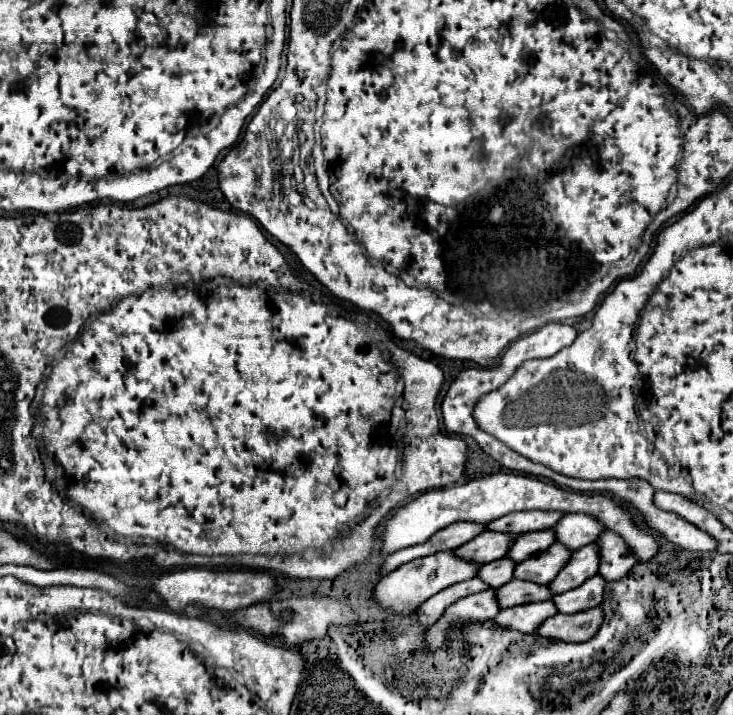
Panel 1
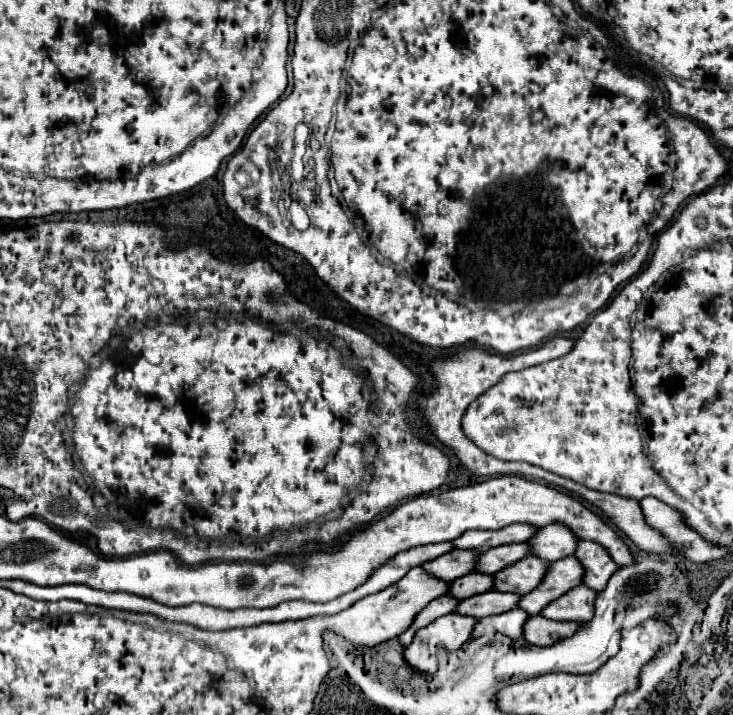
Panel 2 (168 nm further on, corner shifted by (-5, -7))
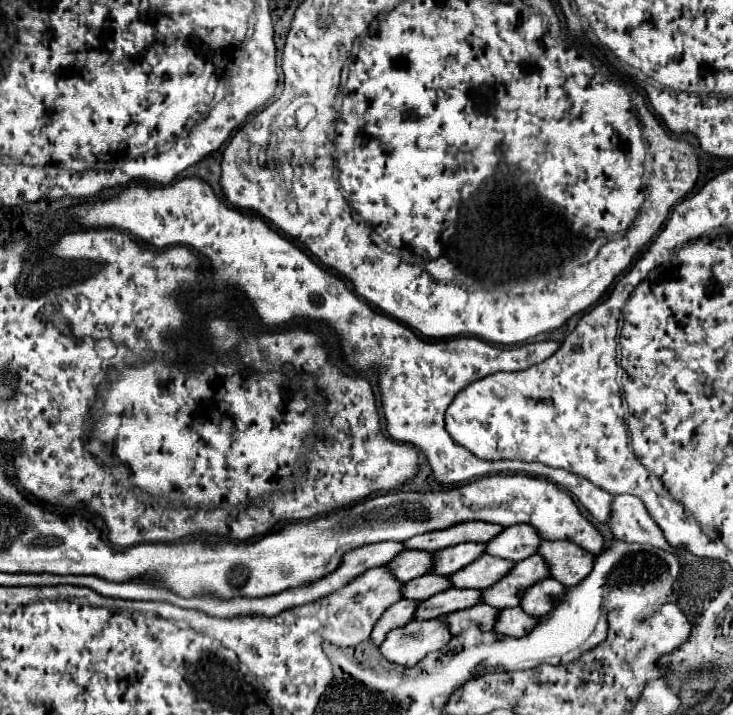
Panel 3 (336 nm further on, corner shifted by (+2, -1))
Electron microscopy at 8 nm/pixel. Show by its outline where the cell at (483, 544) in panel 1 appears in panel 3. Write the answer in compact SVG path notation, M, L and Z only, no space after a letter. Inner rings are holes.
M401 551L393 561L389 561L387 569L393 573L393 577L401 583L407 583L415 577L421 577L429 573L433 565L433 557L427 551Z

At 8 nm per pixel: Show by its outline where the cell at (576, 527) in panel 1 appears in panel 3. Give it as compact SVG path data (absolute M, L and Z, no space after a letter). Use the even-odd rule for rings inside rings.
M513 525L503 529L497 537L493 537L493 541L487 541L485 553L517 563L525 557L535 555L539 543L541 537L535 529L531 529L529 525Z

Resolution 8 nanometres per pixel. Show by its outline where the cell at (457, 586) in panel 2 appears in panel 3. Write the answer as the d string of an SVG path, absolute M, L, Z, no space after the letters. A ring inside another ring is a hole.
M425 573L413 581L407 581L403 583L403 589L401 589L401 595L405 599L411 599L411 601L425 601L427 597L439 593L439 591L445 591L449 589L449 579L447 577L441 577L441 575L433 575L433 573Z

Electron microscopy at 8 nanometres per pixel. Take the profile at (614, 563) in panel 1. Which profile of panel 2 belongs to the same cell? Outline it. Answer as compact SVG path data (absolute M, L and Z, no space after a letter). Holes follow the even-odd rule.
M580 541L574 555L584 565L584 571L586 571L584 585L598 593L608 585L610 575L614 575L618 571L618 565L612 563L612 559L608 559L608 551L604 551L604 547L600 547L600 543Z

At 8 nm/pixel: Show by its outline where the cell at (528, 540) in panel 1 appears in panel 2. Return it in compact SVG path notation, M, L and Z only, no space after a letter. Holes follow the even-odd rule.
M510 543L510 545L500 545L500 547L494 547L494 549L488 549L488 551L482 551L480 555L480 561L478 561L478 567L476 571L480 573L496 573L520 559L524 559L528 553L528 543Z

